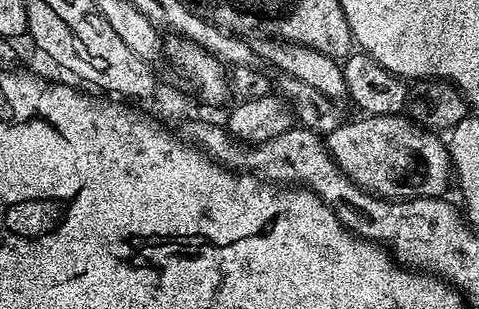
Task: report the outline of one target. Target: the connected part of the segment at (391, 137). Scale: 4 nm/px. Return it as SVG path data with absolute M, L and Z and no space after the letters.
M406 114L363 115L352 121L345 121L333 133L325 137L327 151L333 161L352 179L362 191L378 195L380 199L438 199L444 194L447 183L452 182L451 155L446 142L436 132L420 127Z

